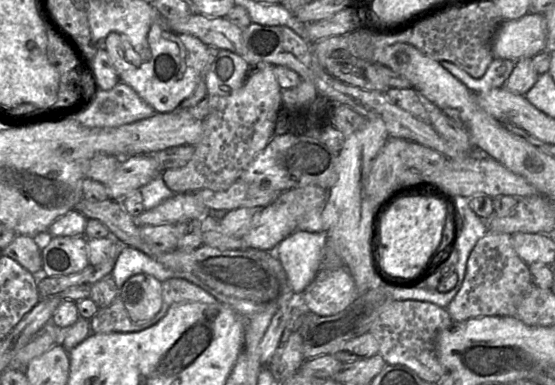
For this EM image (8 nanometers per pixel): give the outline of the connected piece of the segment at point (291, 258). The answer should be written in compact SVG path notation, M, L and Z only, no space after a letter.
M296 230L271 250L281 262L289 281L290 288L295 293L303 292L313 279L323 260L325 244L325 233Z

